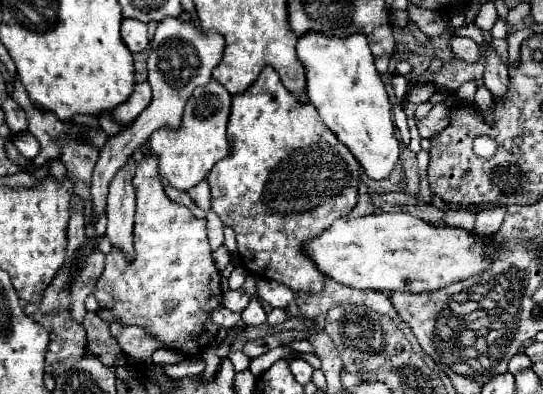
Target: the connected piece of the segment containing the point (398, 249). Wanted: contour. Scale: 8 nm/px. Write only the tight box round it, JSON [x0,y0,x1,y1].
[303,213,495,293]

